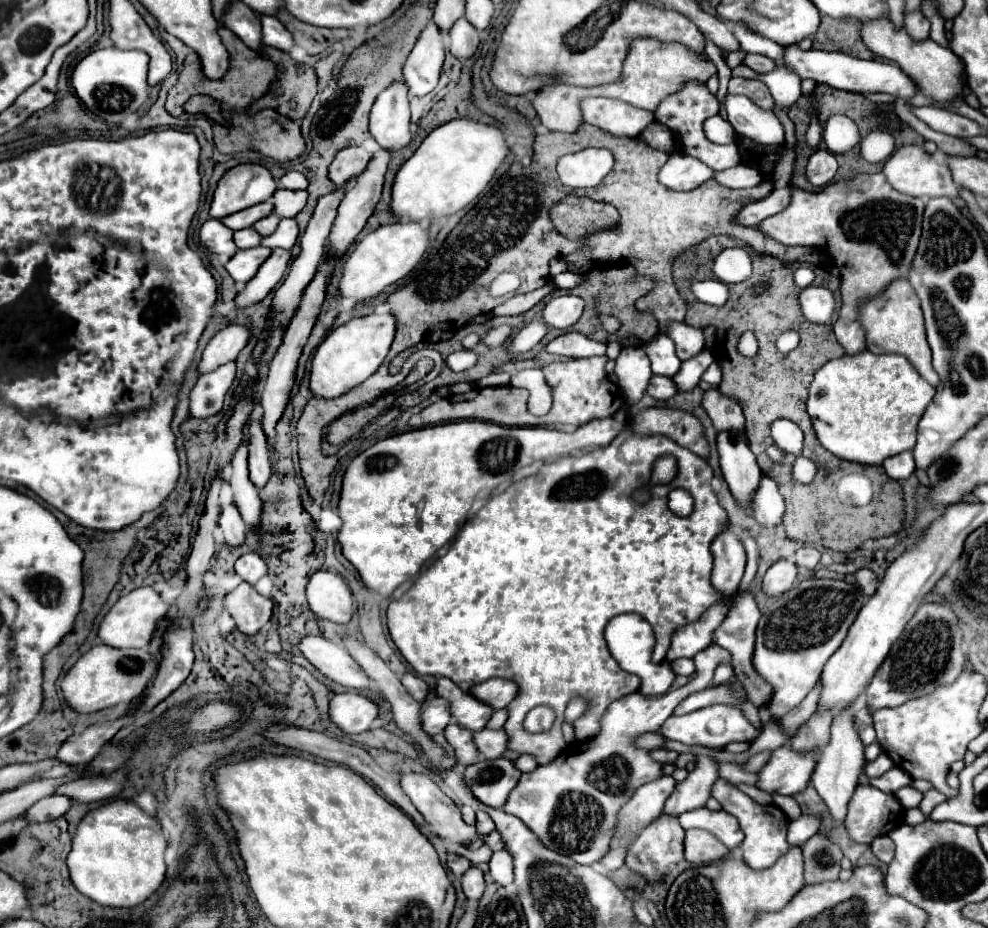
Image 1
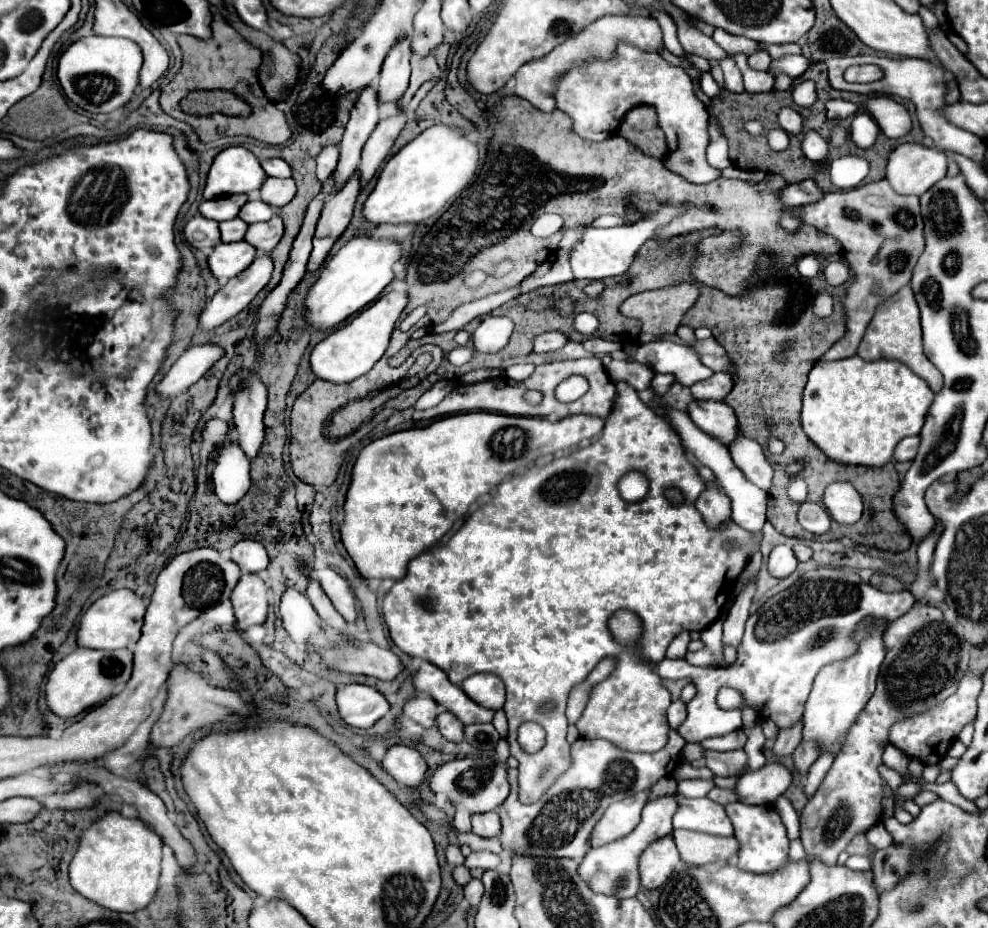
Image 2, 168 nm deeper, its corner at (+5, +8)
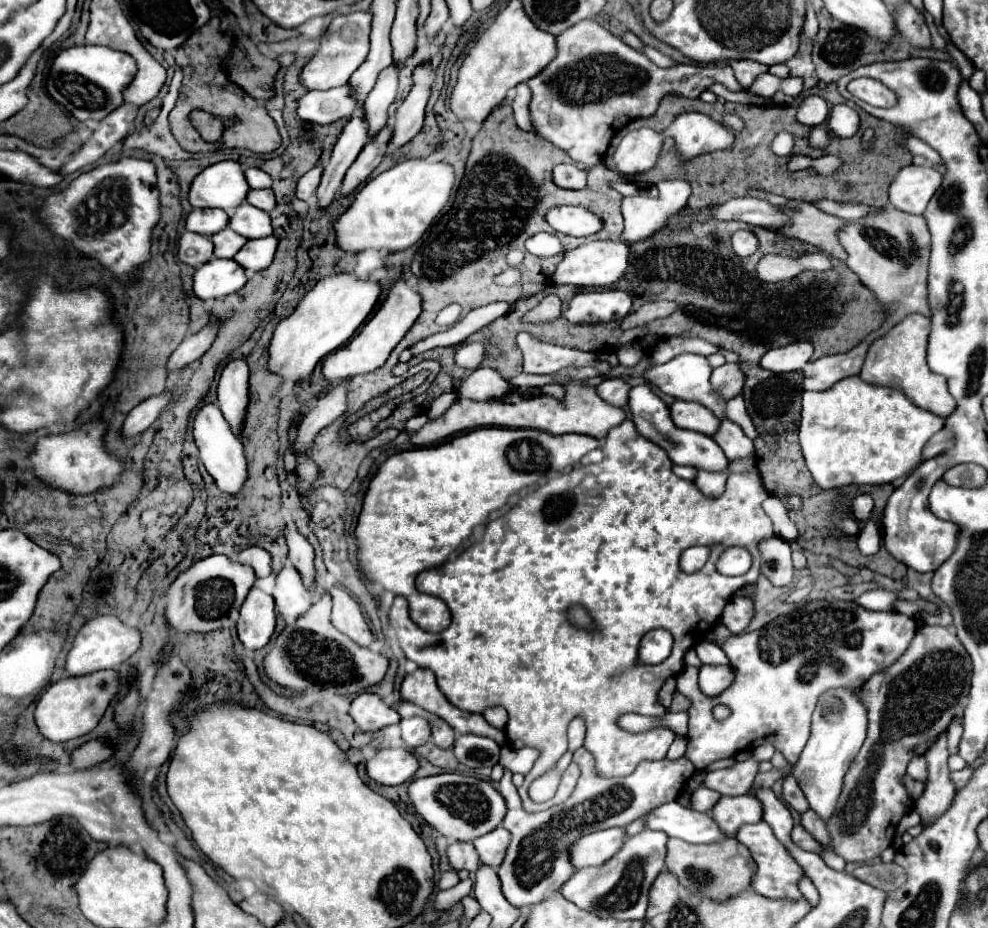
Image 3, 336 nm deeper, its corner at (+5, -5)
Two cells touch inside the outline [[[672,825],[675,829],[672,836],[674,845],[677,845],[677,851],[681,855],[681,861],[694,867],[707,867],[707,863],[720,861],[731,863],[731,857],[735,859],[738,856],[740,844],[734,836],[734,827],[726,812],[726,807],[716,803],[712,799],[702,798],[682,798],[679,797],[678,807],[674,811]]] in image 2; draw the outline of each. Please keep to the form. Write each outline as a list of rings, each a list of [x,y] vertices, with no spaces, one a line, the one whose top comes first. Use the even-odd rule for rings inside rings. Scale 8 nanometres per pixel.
[[[679,797],[678,807],[672,818],[674,828],[700,831],[718,836],[734,835],[734,827],[726,807],[712,799]]]
[[[675,829],[674,845],[681,861],[694,867],[707,867],[707,863],[731,863],[738,856],[740,844],[734,835],[718,836],[687,829]]]

